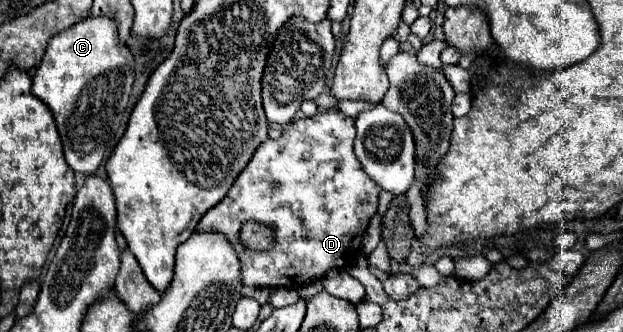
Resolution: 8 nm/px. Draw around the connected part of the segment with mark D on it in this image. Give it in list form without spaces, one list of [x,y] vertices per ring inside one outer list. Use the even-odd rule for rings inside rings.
[[[338,110],[318,112],[318,116],[292,122],[290,126],[286,126],[284,134],[278,140],[268,138],[264,144],[260,144],[260,148],[256,148],[256,156],[252,156],[248,168],[244,168],[240,180],[236,180],[232,192],[228,192],[228,196],[220,204],[210,208],[202,216],[196,232],[218,232],[226,236],[228,242],[234,242],[234,250],[240,260],[240,280],[244,286],[298,288],[312,280],[320,280],[328,270],[346,268],[356,256],[362,244],[362,232],[368,226],[370,216],[377,212],[380,188],[376,188],[376,184],[372,184],[372,180],[368,180],[366,172],[360,168],[360,162],[356,160],[352,148],[354,136],[354,120],[344,116],[342,122],[342,112]],[[272,182],[280,182],[280,186],[272,188]],[[246,220],[258,220],[274,226],[278,244],[272,252],[254,252],[240,244],[238,232]]]

